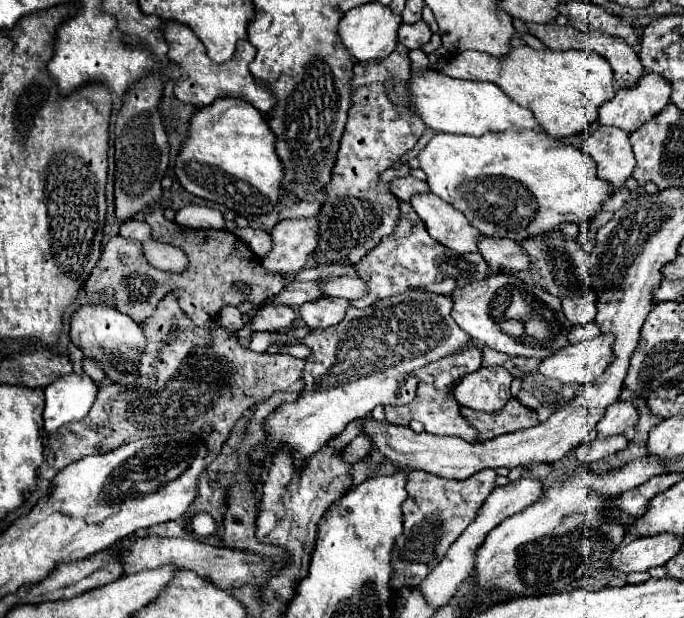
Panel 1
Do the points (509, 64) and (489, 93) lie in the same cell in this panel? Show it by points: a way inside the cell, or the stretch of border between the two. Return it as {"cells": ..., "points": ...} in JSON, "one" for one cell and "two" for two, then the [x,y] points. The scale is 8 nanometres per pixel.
{"cells":"two","points":[[441,71],[451,78],[487,81],[496,84],[505,91],[505,94],[513,102],[517,102],[517,104],[532,110],[537,121]]}

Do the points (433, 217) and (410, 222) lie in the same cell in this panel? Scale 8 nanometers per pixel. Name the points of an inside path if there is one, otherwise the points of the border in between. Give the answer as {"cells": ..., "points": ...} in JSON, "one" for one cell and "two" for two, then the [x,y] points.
{"cells":"two","points":[[410,203],[419,215],[419,218],[425,223],[431,238],[434,238],[439,244],[459,254],[479,252]]}

